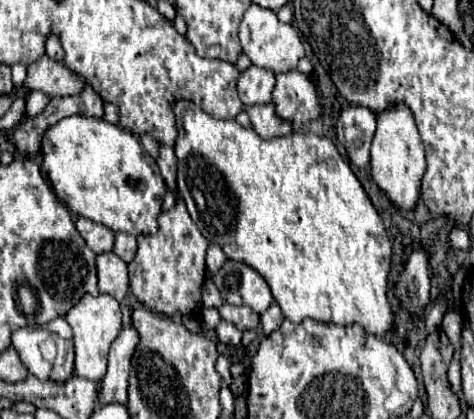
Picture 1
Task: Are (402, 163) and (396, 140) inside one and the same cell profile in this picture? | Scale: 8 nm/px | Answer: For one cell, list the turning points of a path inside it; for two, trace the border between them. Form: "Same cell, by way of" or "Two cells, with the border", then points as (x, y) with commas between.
Same cell, by way of (399, 152)

